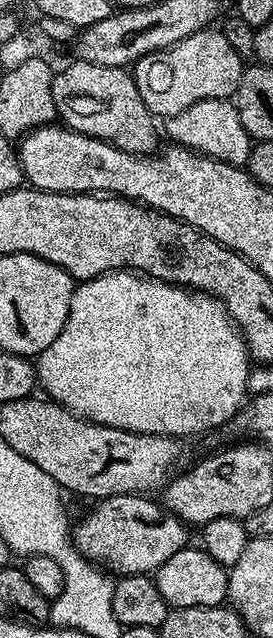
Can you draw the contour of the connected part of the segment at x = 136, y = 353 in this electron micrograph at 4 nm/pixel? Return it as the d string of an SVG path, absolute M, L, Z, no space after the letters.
M123 269L108 271L105 275L98 275L94 279L79 282L75 286L68 321L64 321L64 329L60 329L56 341L52 341L52 345L48 345L48 349L44 349L41 355L37 356L36 379L41 386L42 383L46 386L45 394L53 402L60 404L61 407L67 407L84 419L91 419L93 423L103 423L109 427L119 427L141 435L183 437L182 435L198 435L201 431L222 427L233 420L247 398L246 382L250 379L250 367L252 368L252 360L250 352L246 350L246 343L219 299L213 299L205 291L175 287L174 284L164 283L161 279L143 277L129 269Z

